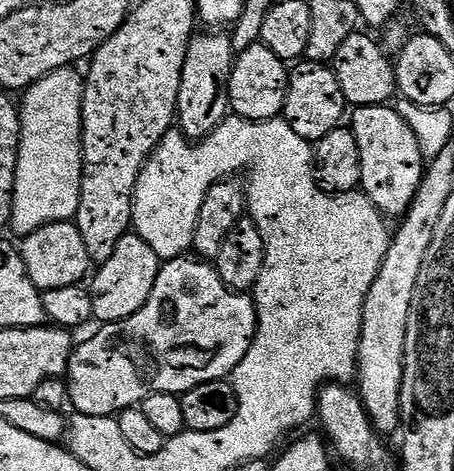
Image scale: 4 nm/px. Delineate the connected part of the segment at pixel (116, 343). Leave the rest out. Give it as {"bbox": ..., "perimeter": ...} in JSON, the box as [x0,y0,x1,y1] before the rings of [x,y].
{"bbox":[67,255,257,418],"perimeter":[[[184,255],[176,257],[173,260],[166,260],[164,264],[162,264],[159,275],[155,279],[155,287],[151,291],[151,299],[147,299],[147,303],[142,309],[140,309],[139,311],[135,311],[135,315],[131,315],[126,321],[116,322],[115,329],[117,329],[117,331],[111,331],[112,326],[110,324],[102,324],[100,326],[101,330],[99,330],[98,333],[94,335],[94,337],[87,338],[86,341],[82,343],[82,345],[80,342],[80,344],[78,344],[76,348],[74,348],[73,355],[69,360],[69,371],[67,374],[67,384],[69,387],[69,405],[71,406],[72,412],[74,414],[82,413],[85,416],[105,416],[116,418],[125,409],[138,408],[138,406],[140,406],[145,400],[147,400],[151,395],[155,395],[156,393],[171,393],[174,395],[180,395],[186,393],[187,391],[191,391],[195,387],[199,387],[203,383],[207,383],[208,381],[219,381],[228,378],[230,374],[232,374],[233,368],[235,368],[237,364],[245,358],[245,356],[247,355],[247,351],[251,347],[251,343],[257,337],[257,305],[248,292],[237,293],[241,291],[234,291],[232,288],[230,288],[230,286],[226,285],[225,281],[220,277],[219,274],[217,274],[216,268],[214,268],[214,266],[210,264],[210,262],[208,265],[207,262],[201,260],[205,259],[198,259],[196,256],[193,255]]]}

